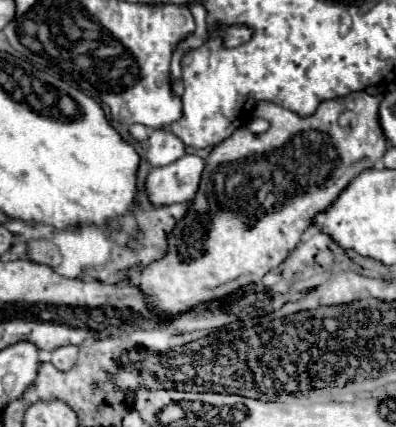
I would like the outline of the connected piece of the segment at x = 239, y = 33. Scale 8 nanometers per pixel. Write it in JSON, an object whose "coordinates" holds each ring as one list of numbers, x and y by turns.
{"coordinates":[[227,27,225,29,225,47,237,47,245,41,249,41,251,31,247,27]]}

